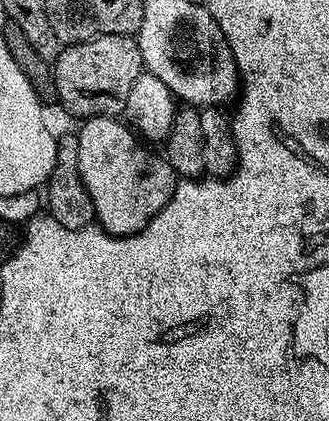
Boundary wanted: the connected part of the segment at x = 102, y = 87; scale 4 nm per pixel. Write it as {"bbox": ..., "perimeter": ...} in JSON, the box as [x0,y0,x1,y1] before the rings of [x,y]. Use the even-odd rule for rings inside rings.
{"bbox":[53,34,144,116],"perimeter":[[[109,34],[86,40],[80,44],[66,45],[53,61],[55,94],[58,103],[71,116],[114,116],[127,111],[129,90],[133,82],[144,75],[139,41],[135,36]]]}

